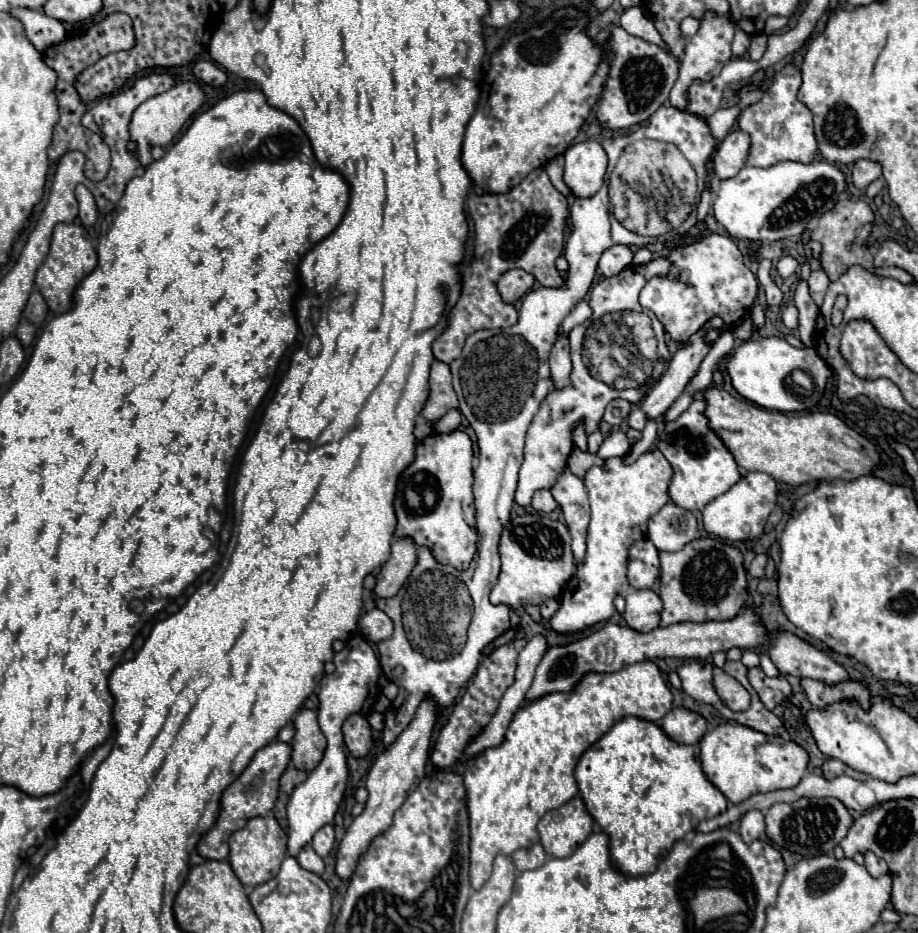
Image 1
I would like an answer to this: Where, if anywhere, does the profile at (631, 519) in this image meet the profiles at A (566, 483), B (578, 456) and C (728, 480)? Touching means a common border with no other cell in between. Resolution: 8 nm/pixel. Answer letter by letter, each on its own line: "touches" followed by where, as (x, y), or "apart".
A: touches (588, 522)
B: touches (593, 465)
C: touches (671, 468)

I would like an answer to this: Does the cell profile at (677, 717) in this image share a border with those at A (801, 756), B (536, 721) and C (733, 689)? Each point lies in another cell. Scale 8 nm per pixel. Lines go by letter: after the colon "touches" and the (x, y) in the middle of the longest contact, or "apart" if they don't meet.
A: touches (703, 735)
B: touches (665, 713)
C: apart

